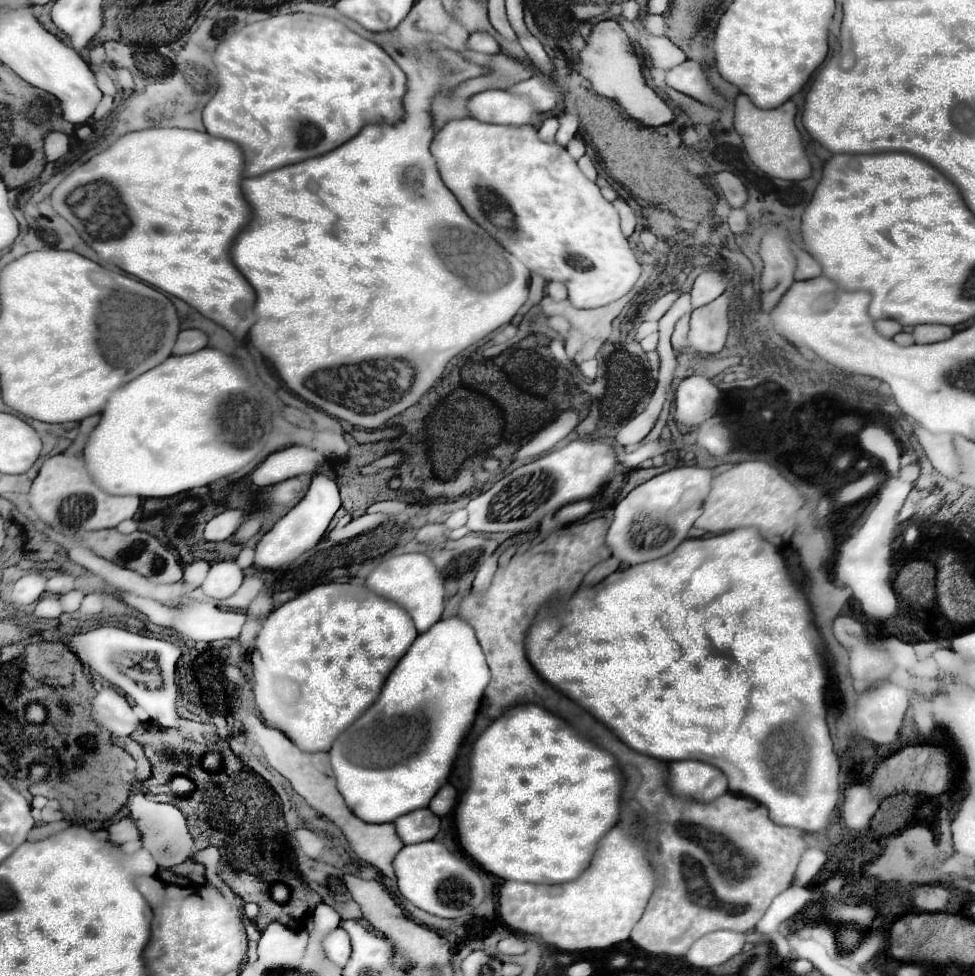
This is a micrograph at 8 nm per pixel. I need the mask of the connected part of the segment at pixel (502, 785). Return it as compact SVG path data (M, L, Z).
M517 705L495 719L475 741L469 759L469 785L459 795L453 819L463 851L487 873L527 883L565 883L589 865L599 839L619 817L623 775L615 757L581 737L561 717L539 705Z

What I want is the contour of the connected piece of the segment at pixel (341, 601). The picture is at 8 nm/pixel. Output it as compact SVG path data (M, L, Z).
M353 583L317 585L271 611L263 625L265 631L251 653L255 705L265 723L285 733L305 753L329 751L333 741L375 703L387 675L417 637L413 619L403 607Z

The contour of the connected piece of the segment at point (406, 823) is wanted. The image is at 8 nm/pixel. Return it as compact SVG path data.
M417 809L407 815L397 817L393 821L397 837L409 845L409 843L423 843L437 835L439 831L439 817L433 815L429 809Z

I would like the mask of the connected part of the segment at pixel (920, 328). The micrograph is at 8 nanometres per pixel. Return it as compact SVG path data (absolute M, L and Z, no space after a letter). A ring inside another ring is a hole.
M917 325L913 329L915 343L937 343L953 335L953 327L947 325Z

